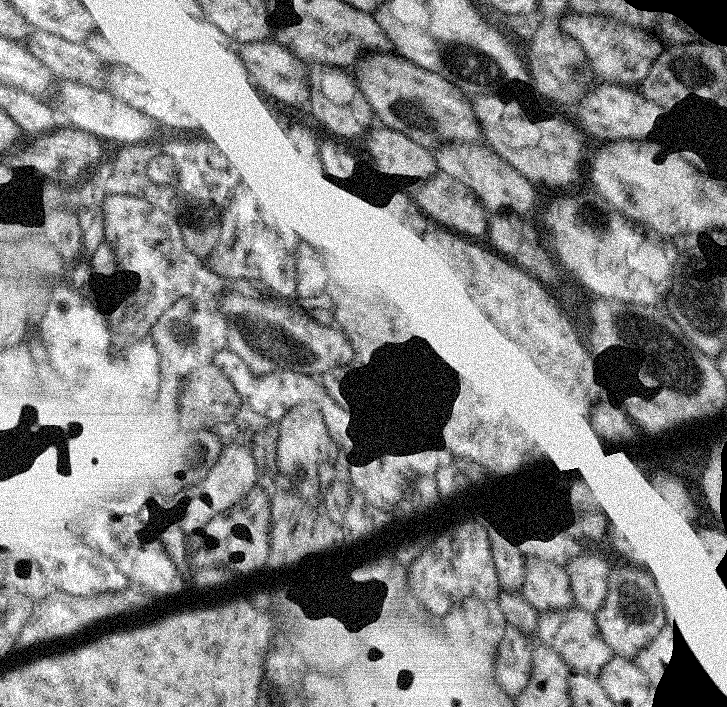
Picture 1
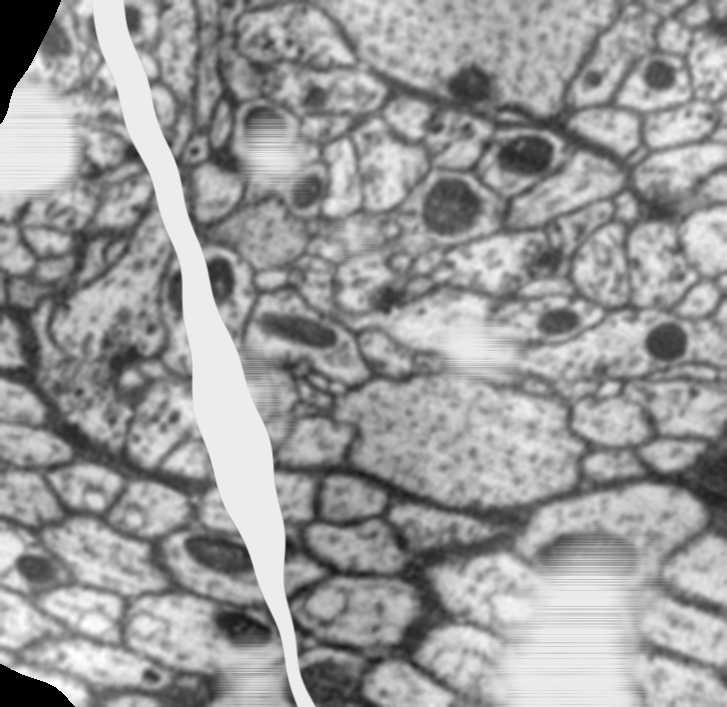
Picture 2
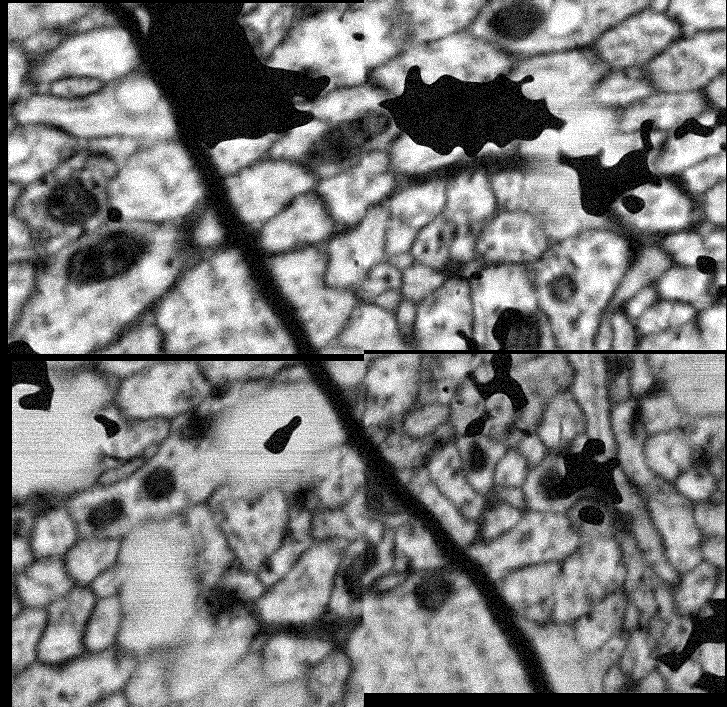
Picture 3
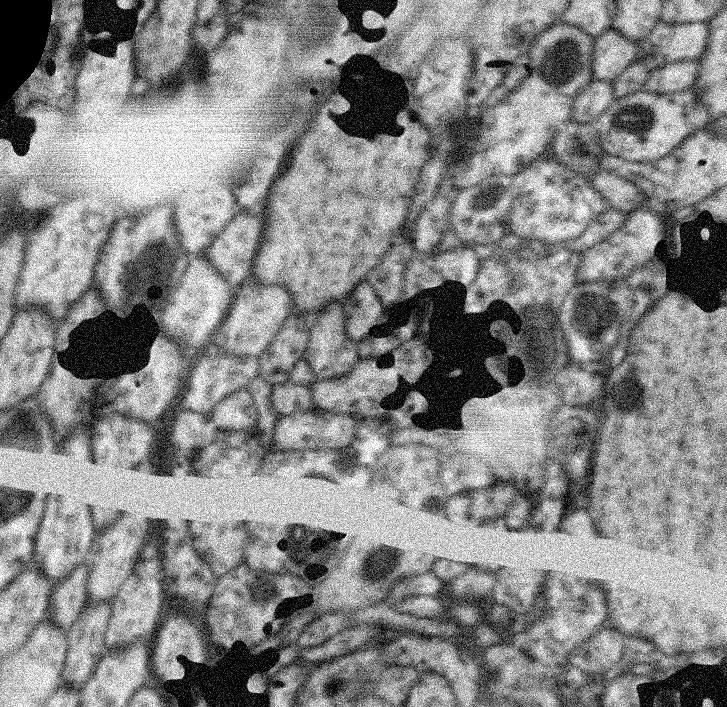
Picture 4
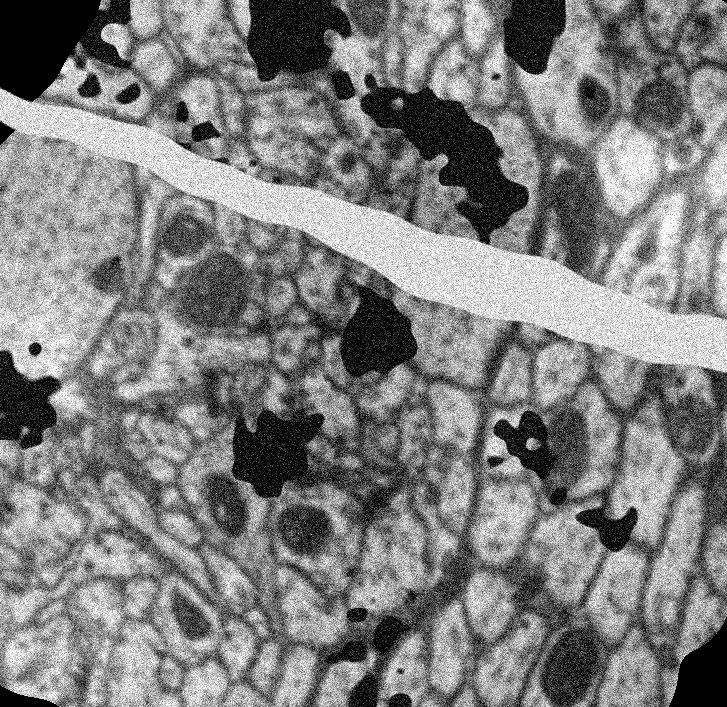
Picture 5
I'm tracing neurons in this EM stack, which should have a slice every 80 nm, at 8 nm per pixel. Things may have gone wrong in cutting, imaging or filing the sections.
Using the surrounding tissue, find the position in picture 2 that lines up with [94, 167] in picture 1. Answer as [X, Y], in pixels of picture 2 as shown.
[15, 346]

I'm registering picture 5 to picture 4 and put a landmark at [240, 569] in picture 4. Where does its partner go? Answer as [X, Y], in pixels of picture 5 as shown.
[342, 591]

